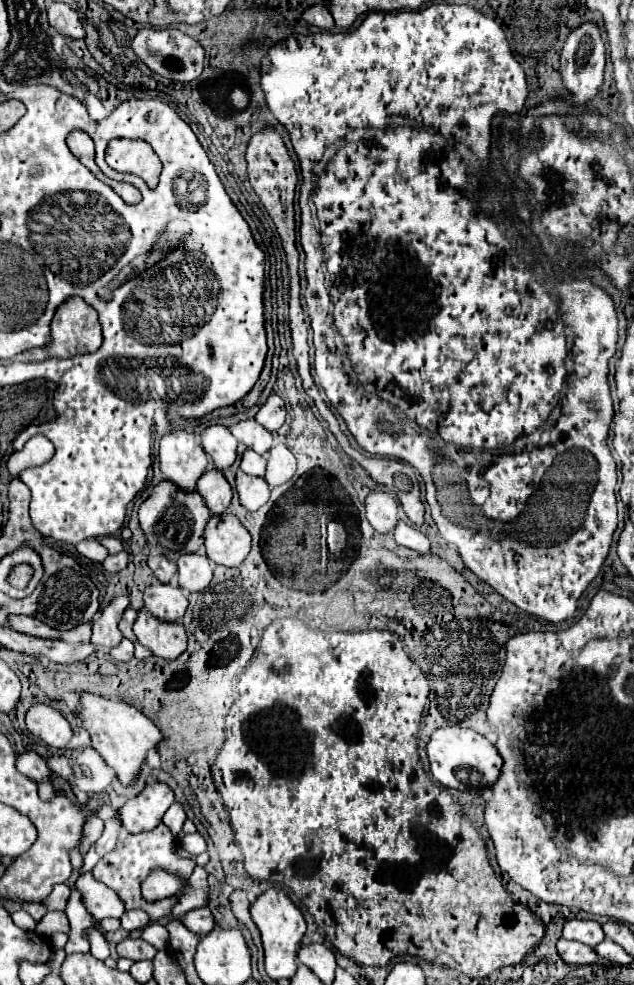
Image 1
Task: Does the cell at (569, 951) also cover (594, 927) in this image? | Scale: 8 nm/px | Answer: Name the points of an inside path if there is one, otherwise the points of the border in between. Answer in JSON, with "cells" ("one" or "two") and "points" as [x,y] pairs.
{"cells":"two","points":[[562,937],[565,938],[565,940],[580,942],[586,944],[587,946],[591,946],[591,948],[594,948]]}

